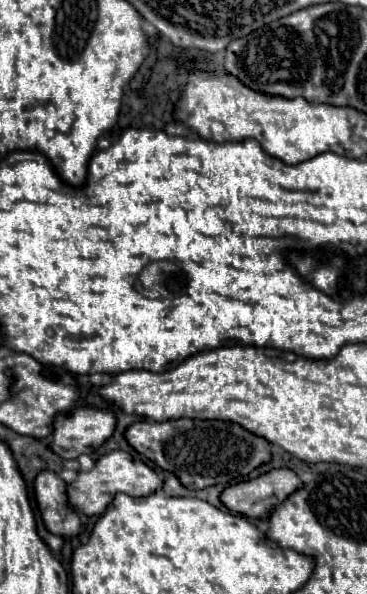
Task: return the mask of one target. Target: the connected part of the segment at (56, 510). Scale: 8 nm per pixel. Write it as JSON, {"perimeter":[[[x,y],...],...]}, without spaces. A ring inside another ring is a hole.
{"perimeter":[[[53,471],[39,473],[35,481],[35,493],[45,527],[51,533],[73,537],[85,531],[85,525],[81,523],[77,511],[69,505],[67,483],[59,475]]]}

